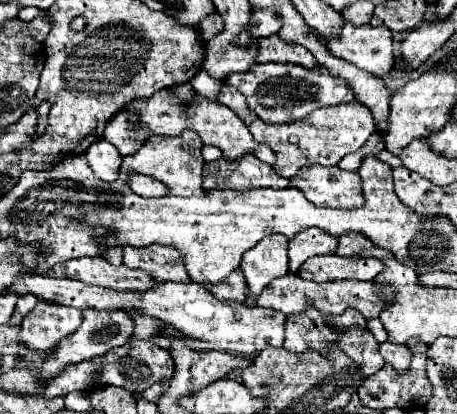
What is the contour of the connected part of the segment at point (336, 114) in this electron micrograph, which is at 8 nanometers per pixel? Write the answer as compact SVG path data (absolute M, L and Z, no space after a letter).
M223 82L219 94L221 96L217 98L217 102L229 106L245 122L245 126L249 128L253 138L257 142L267 144L275 152L277 160L273 164L273 170L285 178L293 178L301 166L309 166L309 164L337 166L337 162L343 156L357 152L365 144L365 140L375 132L375 122L373 122L369 108L359 104L357 100L343 102L333 108L317 108L303 120L293 120L287 124L267 124L267 122L259 120L257 114L253 114L245 96L237 88Z

